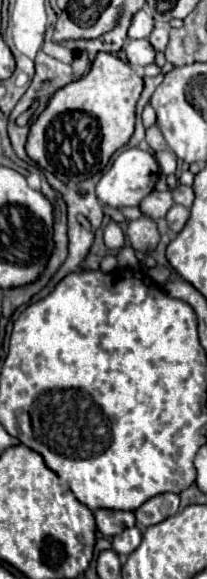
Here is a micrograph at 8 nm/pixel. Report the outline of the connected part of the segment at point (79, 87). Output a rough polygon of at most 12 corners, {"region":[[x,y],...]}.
{"region":[[98,53],[32,123],[28,157],[70,187],[134,133],[144,81]]}

